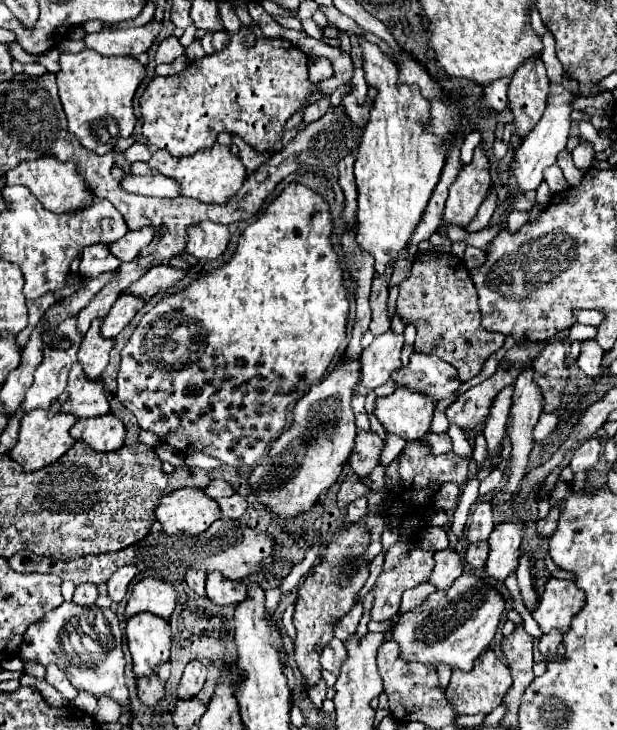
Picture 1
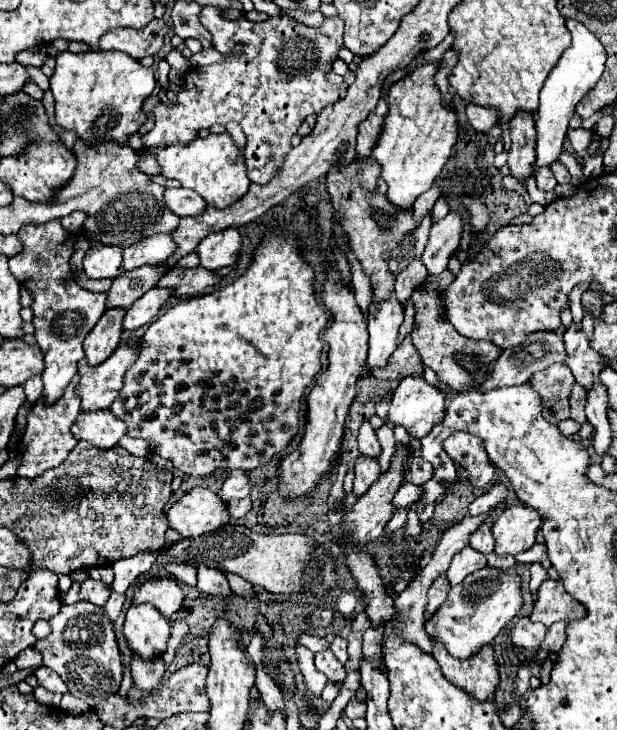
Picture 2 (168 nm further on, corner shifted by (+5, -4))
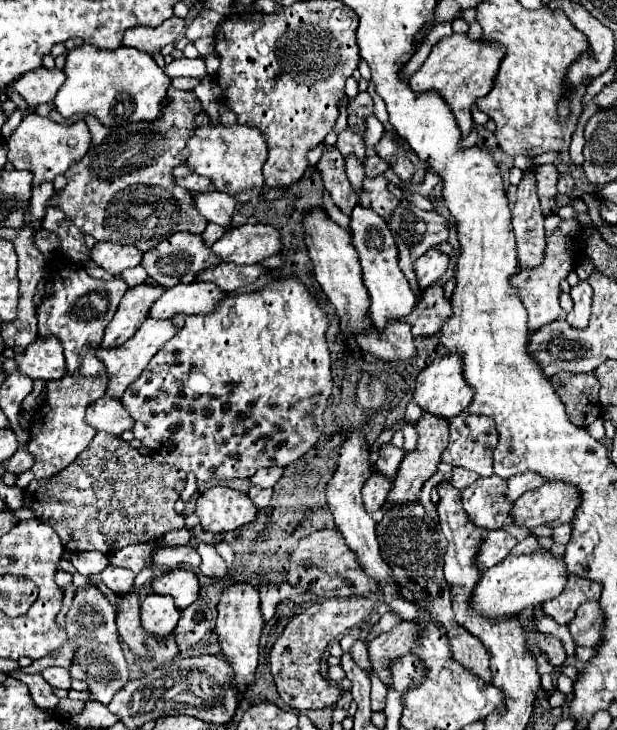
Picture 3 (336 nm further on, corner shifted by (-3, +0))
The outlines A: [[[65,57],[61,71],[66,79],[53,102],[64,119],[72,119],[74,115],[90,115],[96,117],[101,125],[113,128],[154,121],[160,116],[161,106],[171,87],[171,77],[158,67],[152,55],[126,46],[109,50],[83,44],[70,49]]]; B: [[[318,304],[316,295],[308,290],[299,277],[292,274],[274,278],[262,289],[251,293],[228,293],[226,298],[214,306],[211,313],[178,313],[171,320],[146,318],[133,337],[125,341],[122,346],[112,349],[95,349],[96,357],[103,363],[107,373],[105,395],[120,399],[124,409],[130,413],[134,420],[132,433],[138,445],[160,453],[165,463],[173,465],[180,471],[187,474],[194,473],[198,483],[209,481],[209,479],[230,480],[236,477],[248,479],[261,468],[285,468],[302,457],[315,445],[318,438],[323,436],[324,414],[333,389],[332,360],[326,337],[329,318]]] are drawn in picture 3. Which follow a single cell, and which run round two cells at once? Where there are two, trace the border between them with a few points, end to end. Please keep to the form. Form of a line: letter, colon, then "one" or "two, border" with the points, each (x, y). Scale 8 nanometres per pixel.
A: one
B: two, border (171, 319), (175, 333), (148, 361), (120, 399)

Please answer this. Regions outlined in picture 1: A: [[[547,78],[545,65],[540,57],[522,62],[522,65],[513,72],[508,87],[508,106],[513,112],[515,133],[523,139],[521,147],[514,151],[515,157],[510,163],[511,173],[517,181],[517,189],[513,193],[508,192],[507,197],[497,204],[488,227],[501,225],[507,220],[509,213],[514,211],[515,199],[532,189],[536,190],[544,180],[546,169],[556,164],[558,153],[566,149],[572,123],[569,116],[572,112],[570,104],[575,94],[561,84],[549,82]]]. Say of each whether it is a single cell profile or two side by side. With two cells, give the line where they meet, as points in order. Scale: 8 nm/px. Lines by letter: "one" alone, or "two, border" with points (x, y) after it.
A: two, border (550, 82), (546, 106), (542, 115), (531, 130), (521, 137)

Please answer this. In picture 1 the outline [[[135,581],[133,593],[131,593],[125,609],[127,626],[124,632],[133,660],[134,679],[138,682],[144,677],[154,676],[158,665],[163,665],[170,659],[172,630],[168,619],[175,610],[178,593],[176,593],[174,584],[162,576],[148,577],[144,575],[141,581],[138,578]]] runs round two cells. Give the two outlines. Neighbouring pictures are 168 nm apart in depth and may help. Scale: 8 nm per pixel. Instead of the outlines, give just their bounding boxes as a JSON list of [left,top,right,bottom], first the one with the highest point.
[[125,575,178,619],[126,613,172,682]]

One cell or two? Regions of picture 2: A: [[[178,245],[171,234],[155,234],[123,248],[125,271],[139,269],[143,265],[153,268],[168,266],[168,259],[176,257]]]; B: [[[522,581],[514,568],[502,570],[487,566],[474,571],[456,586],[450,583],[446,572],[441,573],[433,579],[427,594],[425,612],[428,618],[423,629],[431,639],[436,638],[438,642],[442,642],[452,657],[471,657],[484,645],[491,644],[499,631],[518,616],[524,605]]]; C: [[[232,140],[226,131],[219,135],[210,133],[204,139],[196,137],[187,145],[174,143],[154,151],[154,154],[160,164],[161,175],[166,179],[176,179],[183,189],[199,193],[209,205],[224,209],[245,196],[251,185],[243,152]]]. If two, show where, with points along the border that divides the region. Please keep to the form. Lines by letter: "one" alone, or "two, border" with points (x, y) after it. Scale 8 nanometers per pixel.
A: one
B: two, border (452, 585), (448, 596), (428, 616)
C: one

